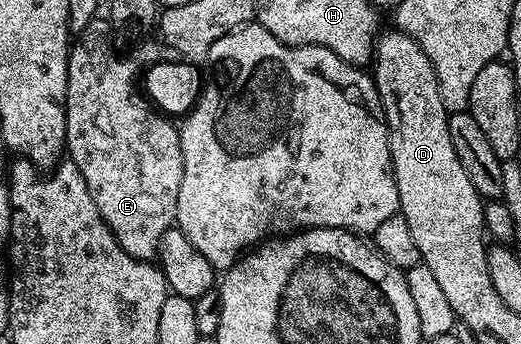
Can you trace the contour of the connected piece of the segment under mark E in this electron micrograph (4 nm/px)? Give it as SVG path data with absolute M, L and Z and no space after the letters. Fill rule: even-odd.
M89 28L79 35L80 38L71 43L68 52L68 87L66 88L66 154L67 157L82 172L82 180L86 180L86 188L90 188L90 196L94 196L94 204L98 204L98 212L102 220L110 228L112 235L122 244L122 248L132 258L143 258L152 260L159 255L160 241L166 231L173 229L176 220L176 209L178 208L178 188L182 188L182 172L184 161L182 160L182 144L180 143L180 132L171 117L165 116L159 109L150 105L149 99L139 90L136 91L136 62L132 58L123 58L120 54L112 51L108 38L97 28Z

